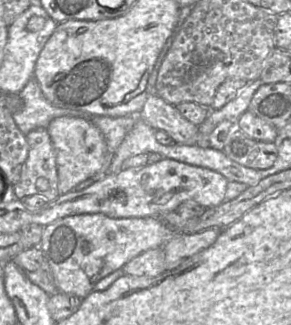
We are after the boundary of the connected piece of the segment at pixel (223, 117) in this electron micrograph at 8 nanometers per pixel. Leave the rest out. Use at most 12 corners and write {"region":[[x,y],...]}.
{"region":[[247,81],[219,110],[210,109],[199,125],[198,145],[209,147],[209,134],[222,121],[236,126],[262,81]]}

